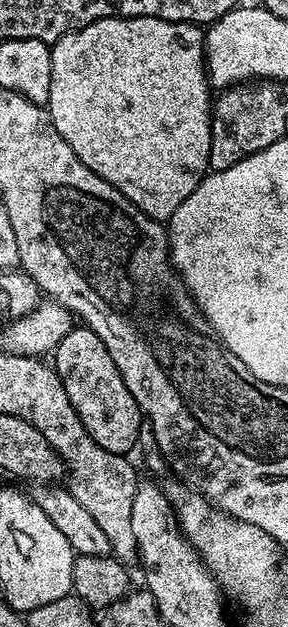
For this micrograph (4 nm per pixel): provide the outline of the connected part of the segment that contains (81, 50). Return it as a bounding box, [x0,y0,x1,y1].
[47,16,211,222]

